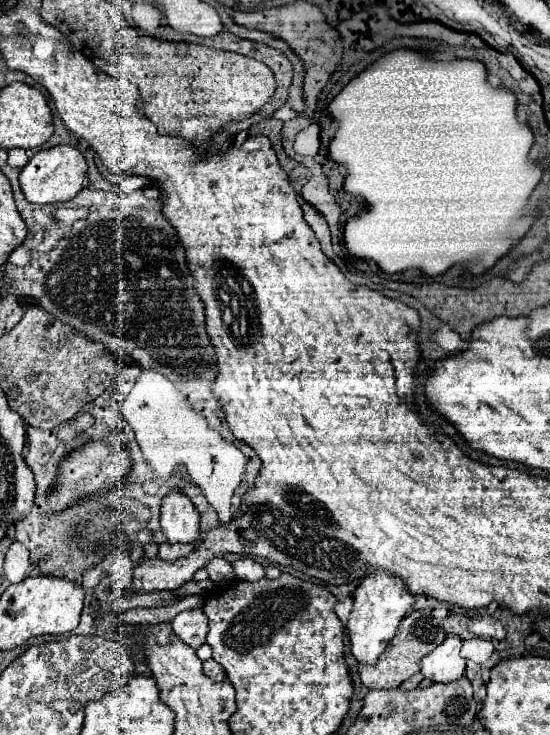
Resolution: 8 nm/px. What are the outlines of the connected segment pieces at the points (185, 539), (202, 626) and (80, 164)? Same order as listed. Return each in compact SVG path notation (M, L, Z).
M170 491L162 499L160 525L170 545L196 543L200 537L200 515L180 491Z
M188 609L174 617L172 629L186 645L190 645L192 649L198 649L200 645L206 643L208 617L204 615L202 609Z
M54 145L50 149L40 149L20 171L20 187L30 203L56 203L70 201L82 187L86 177L84 155L70 145Z

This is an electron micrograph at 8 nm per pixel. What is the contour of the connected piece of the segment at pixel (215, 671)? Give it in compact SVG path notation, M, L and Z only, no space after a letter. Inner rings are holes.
M214 659L204 661L204 675L206 675L206 677L210 677L212 681L224 681L224 679L226 679L224 669L222 669Z

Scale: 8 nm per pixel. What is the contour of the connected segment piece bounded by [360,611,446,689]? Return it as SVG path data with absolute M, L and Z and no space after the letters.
M412 611L404 621L398 625L398 633L388 643L388 649L378 657L376 665L362 665L360 667L360 679L368 689L398 689L400 683L404 683L408 677L420 671L418 663L424 655L434 651L442 641L446 639L446 631L434 623L434 619L426 611Z

